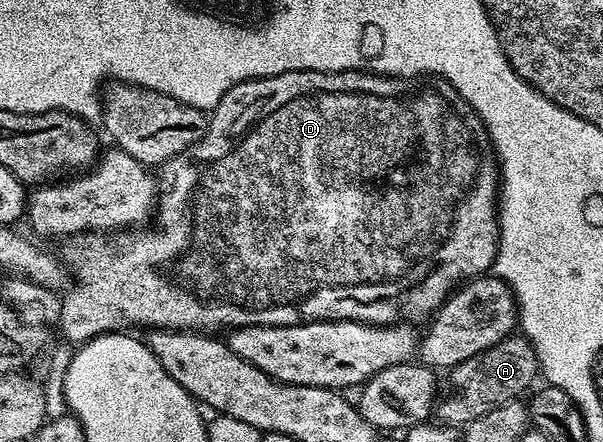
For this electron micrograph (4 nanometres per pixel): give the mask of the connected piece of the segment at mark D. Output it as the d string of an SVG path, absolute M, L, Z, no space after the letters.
M292 71L292 72L291 72L291 73L279 73L279 74L278 74L278 75L269 75L269 76L268 76L268 77L267 77L267 78L266 78L266 79L249 79L249 80L248 80L248 81L247 81L247 82L245 82L245 83L240 83L240 84L239 84L239 85L235 85L235 86L234 86L234 87L233 87L233 88L232 88L232 89L231 89L231 90L229 90L229 91L228 91L228 93L227 93L227 94L225 94L225 96L223 96L223 98L222 98L222 99L220 99L220 100L219 100L219 101L218 101L218 102L217 102L217 104L215 104L215 106L214 106L214 107L213 107L213 108L212 108L212 111L211 111L211 114L210 114L210 115L209 115L209 116L208 116L208 120L209 120L209 128L208 128L208 129L207 129L207 133L206 133L206 134L205 134L205 136L204 136L204 137L203 137L203 138L201 138L201 140L200 140L200 141L198 141L198 142L197 142L197 143L196 143L196 144L195 144L195 145L191 145L191 146L190 146L190 147L189 147L189 148L188 148L188 149L186 149L186 151L184 151L184 152L183 152L183 153L179 153L179 154L178 154L178 155L176 155L176 156L175 156L175 157L171 157L171 158L170 158L170 159L168 159L168 160L167 160L167 162L166 162L166 163L162 163L162 164L160 164L160 167L159 167L159 170L158 170L158 171L161 171L161 172L159 172L159 173L158 173L158 172L156 172L156 175L155 175L155 178L156 178L156 180L157 180L157 182L158 182L158 184L159 184L159 198L158 198L158 201L157 201L157 206L156 206L156 208L155 208L155 223L156 223L156 219L157 219L157 227L153 227L153 226L154 226L154 225L149 225L149 226L146 226L146 227L145 227L145 228L144 228L144 229L133 229L133 230L130 230L130 231L129 231L129 232L128 232L128 233L125 233L125 234L122 234L122 235L121 235L121 236L120 236L120 237L117 237L117 238L121 238L121 237L122 237L122 239L117 239L117 240L115 240L115 241L114 241L114 243L113 243L113 244L111 244L111 243L104 243L104 241L103 241L103 240L101 240L101 239L104 239L104 238L102 238L102 236L101 236L101 235L100 235L100 234L97 234L97 233L93 233L93 234L89 234L89 233L82 233L82 234L80 234L80 235L70 235L70 236L68 236L68 238L66 238L66 239L65 239L65 240L64 240L64 242L62 242L62 243L65 243L65 244L63 244L63 245L62 245L62 247L61 247L61 251L62 251L62 252L61 252L61 251L60 251L60 254L61 254L61 255L62 255L62 256L63 256L63 263L64 263L64 266L65 266L65 267L66 267L66 268L67 268L67 271L68 271L68 274L69 274L69 271L70 271L70 273L71 273L71 274L73 274L73 279L74 279L74 281L75 281L75 282L77 282L77 284L75 284L75 285L74 285L74 287L73 287L73 288L71 288L71 289L70 289L70 291L69 291L69 292L67 292L67 291L68 291L68 290L66 290L66 291L65 291L65 292L64 292L64 294L62 294L62 295L61 295L61 318L60 318L60 320L59 320L59 328L60 328L60 327L61 327L61 335L62 335L62 337L63 337L63 338L61 338L61 339L62 339L62 340L64 340L64 342L65 342L65 343L66 343L66 344L69 344L69 345L80 345L80 344L83 344L83 343L85 343L85 342L87 342L87 341L88 341L88 339L93 339L93 338L95 338L95 337L96 337L96 336L97 336L97 335L107 335L107 334L110 334L110 333L121 333L121 332L124 332L124 331L125 331L125 330L126 330L126 329L137 329L137 328L133 328L133 327L145 327L145 328L144 328L144 329L168 329L168 330L170 330L170 331L179 331L179 330L182 330L182 331L192 331L192 332L197 332L197 333L201 333L201 332L204 332L204 331L205 331L205 330L206 330L206 329L213 329L213 328L209 328L209 327L225 327L225 328L224 328L224 329L236 329L236 328L239 328L239 327L286 327L286 326L287 326L287 325L299 325L299 324L300 324L300 323L315 323L315 322L317 322L317 320L319 320L319 319L354 319L354 321L355 321L355 322L356 322L356 323L372 323L372 324L374 324L374 325L393 325L393 324L396 324L396 323L397 323L397 322L398 322L398 320L400 320L400 319L397 319L397 318L399 318L399 317L400 317L400 315L401 315L401 314L405 314L405 315L410 315L410 317L411 317L411 318L413 318L413 319L421 319L421 318L423 318L423 317L424 317L424 315L426 315L426 317L429 317L429 316L432 316L432 315L433 315L433 314L434 314L434 312L436 312L436 310L437 310L437 308L438 308L438 307L440 307L440 306L441 306L441 304L442 304L442 303L444 303L444 302L445 302L445 300L446 300L446 299L448 299L448 298L449 298L449 296L450 296L450 294L451 294L451 292L452 292L452 291L453 291L453 290L454 290L454 288L456 288L456 287L457 287L457 286L458 286L458 285L461 285L461 284L464 284L464 283L465 283L465 282L466 282L466 281L468 281L468 280L470 280L470 279L472 279L472 278L474 278L474 277L481 277L481 276L484 276L484 275L485 275L485 274L486 274L486 272L488 272L488 271L489 271L489 270L490 270L490 268L492 268L492 265L493 265L493 262L494 262L494 261L495 261L495 257L496 257L496 256L497 256L497 213L498 213L498 210L499 210L499 164L498 164L498 162L497 162L497 160L496 160L496 158L495 158L495 152L494 152L494 150L493 150L493 144L492 144L492 143L490 143L490 141L489 141L489 134L487 134L487 132L485 132L485 125L484 125L484 123L482 123L482 122L481 122L481 119L480 119L480 117L479 117L479 116L478 116L478 115L476 115L476 114L475 114L475 113L474 113L474 111L473 111L473 107L472 107L472 106L471 106L471 104L470 104L470 103L468 103L468 101L466 101L466 100L465 100L465 99L464 99L464 98L463 98L463 97L462 97L462 96L461 96L461 94L460 94L460 93L458 93L458 91L456 91L456 90L455 90L455 89L454 89L454 87L453 87L453 86L452 86L452 85L450 85L450 84L449 84L449 82L447 82L447 81L446 81L446 79L443 79L443 78L440 78L440 77L414 77L414 78L411 78L411 79L398 79L398 78L396 78L396 77L394 77L394 76L392 76L392 75L390 75L390 74L388 74L388 73L374 73L374 72L371 72L371 71Z

